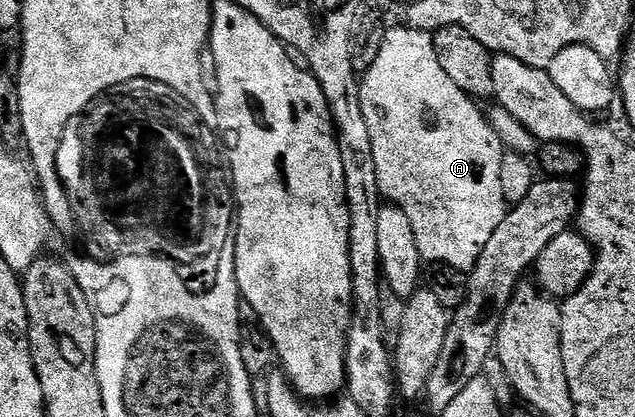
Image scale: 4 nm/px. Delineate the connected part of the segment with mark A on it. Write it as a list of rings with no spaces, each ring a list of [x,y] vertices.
[[[387,28],[384,47],[380,47],[376,63],[372,63],[372,67],[360,81],[360,107],[364,107],[364,123],[368,123],[368,135],[372,135],[372,155],[376,159],[376,179],[380,183],[382,197],[389,204],[398,205],[400,211],[408,215],[412,231],[416,231],[416,247],[420,247],[423,262],[451,265],[463,271],[473,269],[476,259],[480,259],[480,251],[484,251],[484,243],[492,239],[492,234],[495,233],[496,227],[500,227],[508,208],[504,190],[500,187],[500,163],[504,148],[501,139],[490,125],[487,114],[481,113],[478,105],[479,102],[469,97],[460,87],[456,87],[456,83],[452,83],[452,78],[444,72],[444,67],[440,67],[440,59],[436,59],[433,36],[424,29]]]

